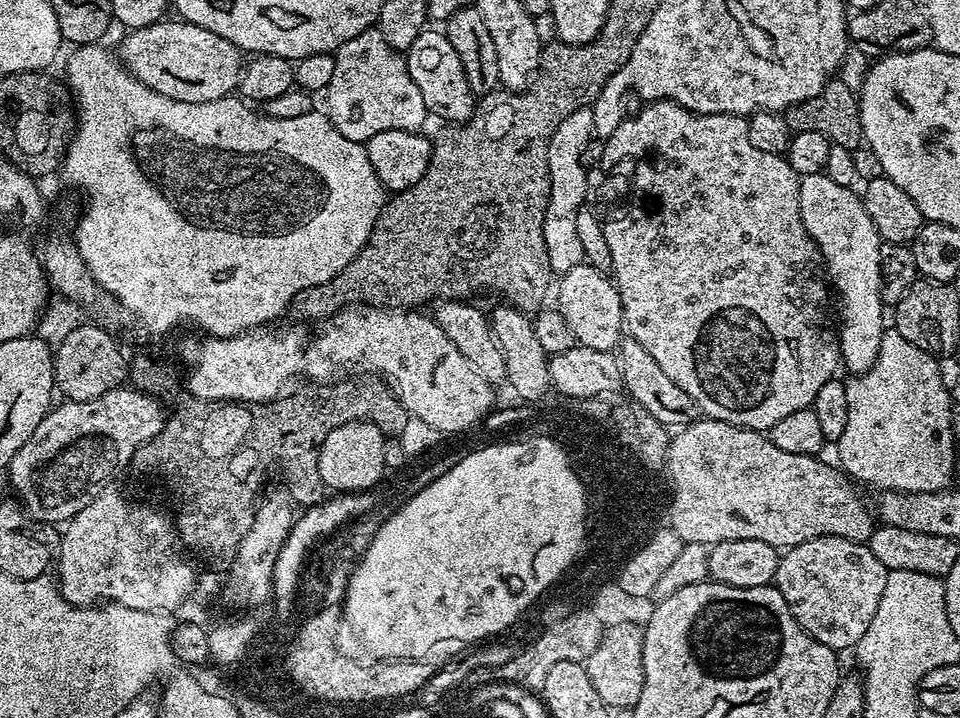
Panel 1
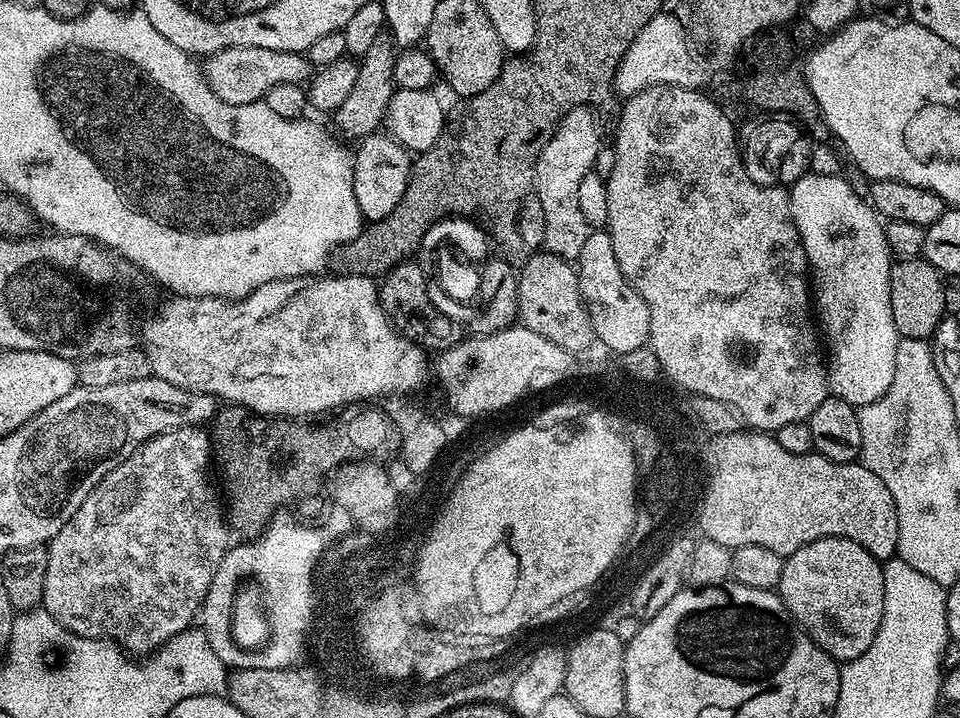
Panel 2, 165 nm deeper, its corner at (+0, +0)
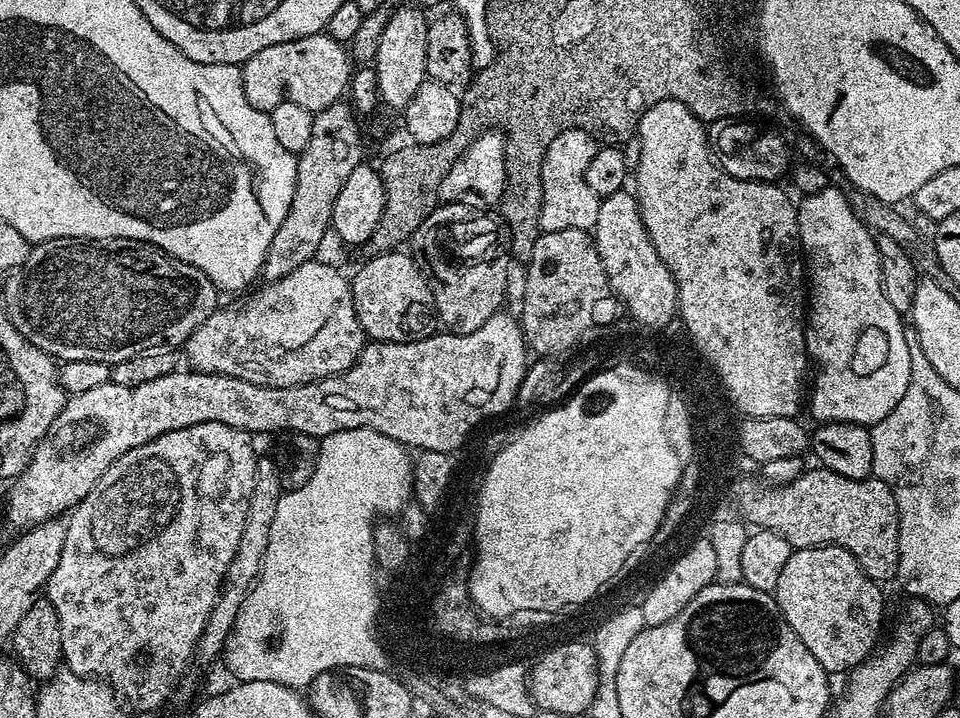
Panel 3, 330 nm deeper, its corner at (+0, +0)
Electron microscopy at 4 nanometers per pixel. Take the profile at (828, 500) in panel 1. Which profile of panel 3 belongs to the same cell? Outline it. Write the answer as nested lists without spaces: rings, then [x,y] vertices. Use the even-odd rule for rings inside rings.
[[[813,466],[798,478],[794,478],[794,482],[770,487],[768,497],[761,496],[757,490],[751,495],[754,498],[752,518],[759,520],[760,523],[770,524],[770,530],[782,534],[794,550],[817,548],[819,544],[841,544],[843,548],[856,555],[860,569],[866,573],[869,580],[885,582],[884,580],[891,581],[895,577],[898,570],[900,515],[892,488],[886,486],[886,482],[875,478],[867,480],[842,478],[842,474],[834,474],[829,468]]]

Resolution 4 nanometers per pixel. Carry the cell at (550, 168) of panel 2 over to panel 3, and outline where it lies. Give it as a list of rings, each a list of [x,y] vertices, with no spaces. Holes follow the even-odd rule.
[[[562,130],[544,155],[542,162],[542,210],[540,211],[541,232],[554,230],[595,229],[598,222],[598,206],[601,197],[586,186],[586,166],[594,162],[594,154],[598,147],[597,137],[591,136],[586,130]]]

